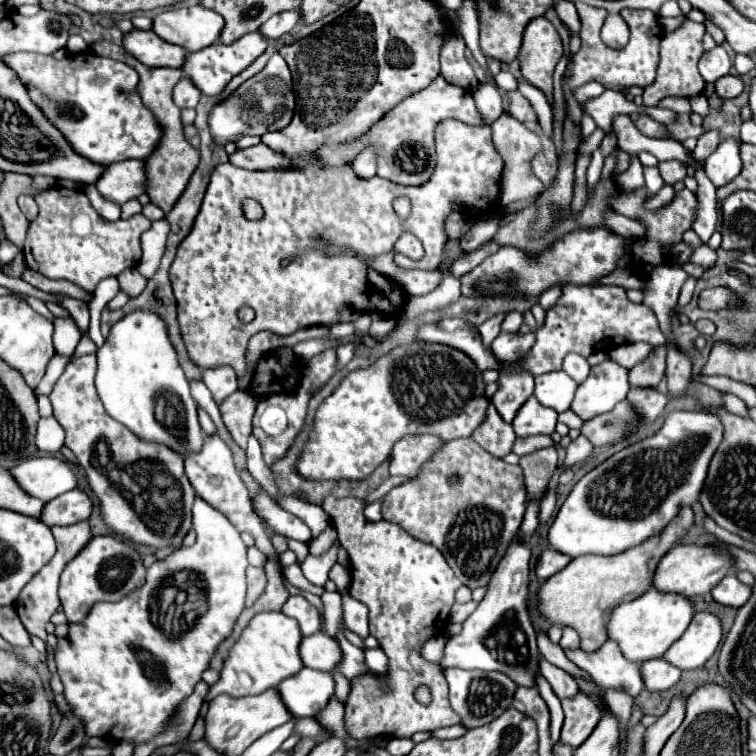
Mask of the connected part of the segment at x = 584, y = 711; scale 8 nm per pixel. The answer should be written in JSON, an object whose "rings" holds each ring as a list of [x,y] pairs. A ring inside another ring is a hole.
{"rings":[[[578,691],[578,695],[562,699],[562,709],[566,715],[562,727],[562,741],[576,749],[590,737],[590,733],[598,725],[600,707],[594,699],[590,699],[590,695]]]}

